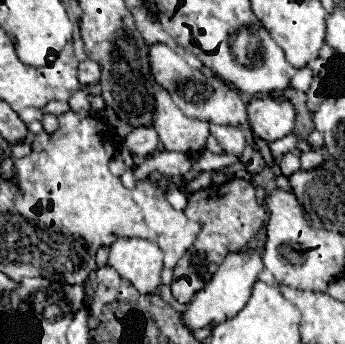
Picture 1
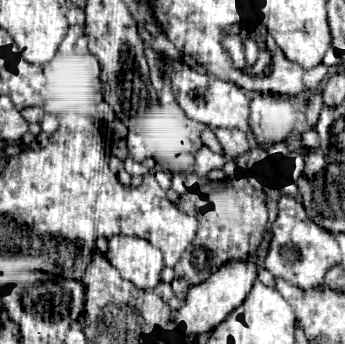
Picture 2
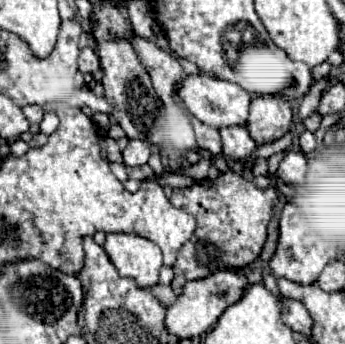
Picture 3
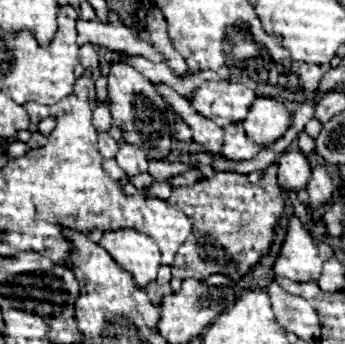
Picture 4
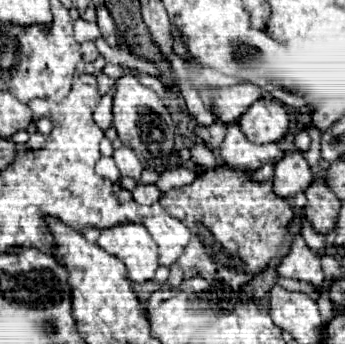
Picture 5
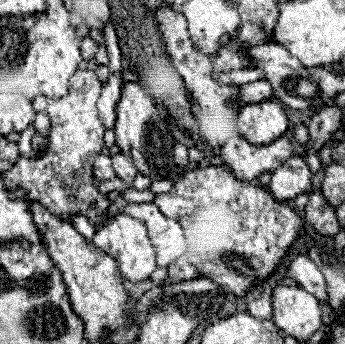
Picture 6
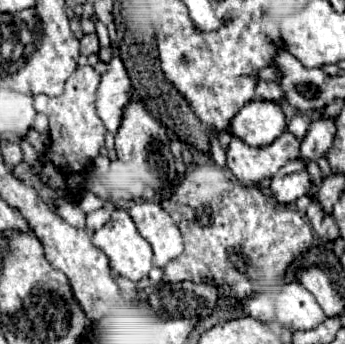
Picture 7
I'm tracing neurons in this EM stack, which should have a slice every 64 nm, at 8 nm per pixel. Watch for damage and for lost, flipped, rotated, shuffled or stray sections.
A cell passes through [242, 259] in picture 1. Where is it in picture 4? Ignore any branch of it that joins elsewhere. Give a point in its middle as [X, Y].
[185, 314]

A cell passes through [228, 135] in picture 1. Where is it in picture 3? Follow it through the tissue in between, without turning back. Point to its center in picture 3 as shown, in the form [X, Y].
[238, 146]

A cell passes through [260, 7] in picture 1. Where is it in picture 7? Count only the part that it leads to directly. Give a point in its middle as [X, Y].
[318, 36]

